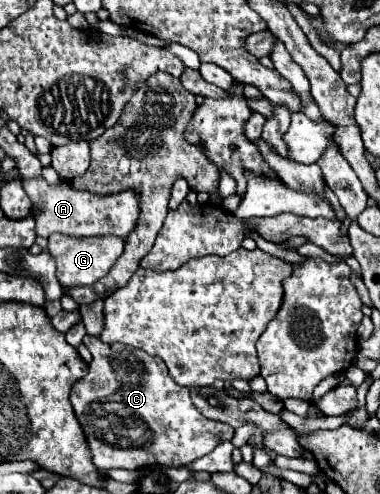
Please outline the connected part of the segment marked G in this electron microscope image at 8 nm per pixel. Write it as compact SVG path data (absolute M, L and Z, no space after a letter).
M53 233L49 237L49 253L53 255L57 263L57 279L59 283L69 289L69 287L79 287L79 285L91 285L105 277L113 263L121 257L123 251L123 239L105 235L105 237L67 237L61 233Z

